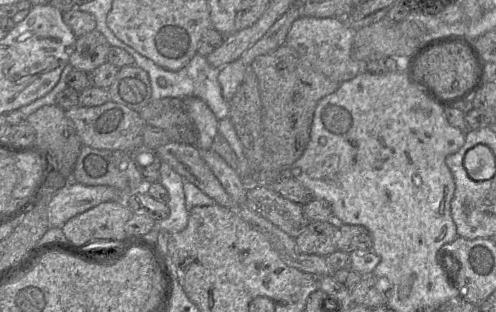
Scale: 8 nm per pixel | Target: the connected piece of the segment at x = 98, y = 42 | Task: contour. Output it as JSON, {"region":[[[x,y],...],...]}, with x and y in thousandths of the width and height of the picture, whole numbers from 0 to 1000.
{"region":[[[196,93],[153,119],[149,160],[139,183],[145,218],[183,231],[204,205],[216,199],[224,144]]]}

